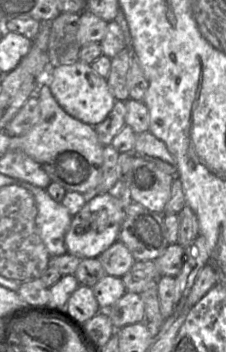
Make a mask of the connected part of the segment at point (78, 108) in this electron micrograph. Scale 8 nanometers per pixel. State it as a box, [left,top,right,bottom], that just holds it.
[46,61,116,126]

